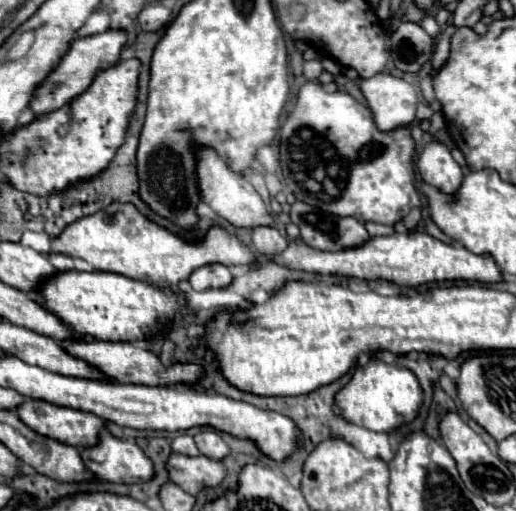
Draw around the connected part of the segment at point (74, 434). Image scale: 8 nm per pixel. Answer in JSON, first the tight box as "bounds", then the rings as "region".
{"bounds":[17,399,105,449],"region":[[[27,399],[19,409],[17,409],[19,419],[29,425],[33,431],[37,431],[39,435],[51,437],[55,441],[61,441],[65,445],[83,449],[83,447],[91,447],[99,443],[99,435],[105,429],[105,421],[99,419],[93,413],[85,413],[85,411],[77,411],[77,409],[69,409],[69,407],[59,407],[47,401],[35,401],[35,399]]]}

